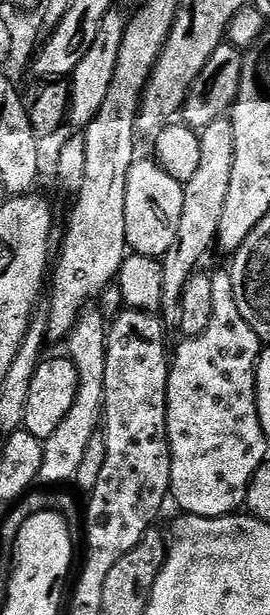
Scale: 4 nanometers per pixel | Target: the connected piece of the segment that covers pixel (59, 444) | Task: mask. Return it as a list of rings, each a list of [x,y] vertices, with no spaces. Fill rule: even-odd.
[[[82,312],[77,318],[77,326],[73,328],[72,333],[67,338],[68,356],[71,358],[73,365],[77,369],[79,375],[79,387],[75,395],[75,403],[71,407],[71,411],[67,411],[67,415],[63,419],[63,423],[59,423],[59,427],[55,427],[55,431],[50,437],[44,438],[43,444],[43,467],[41,468],[40,480],[46,481],[49,485],[61,485],[64,481],[72,482],[79,471],[79,463],[83,463],[83,454],[87,452],[87,443],[91,443],[91,439],[98,436],[99,430],[103,425],[103,410],[105,408],[105,342],[107,340],[107,321],[104,321],[97,313]]]

